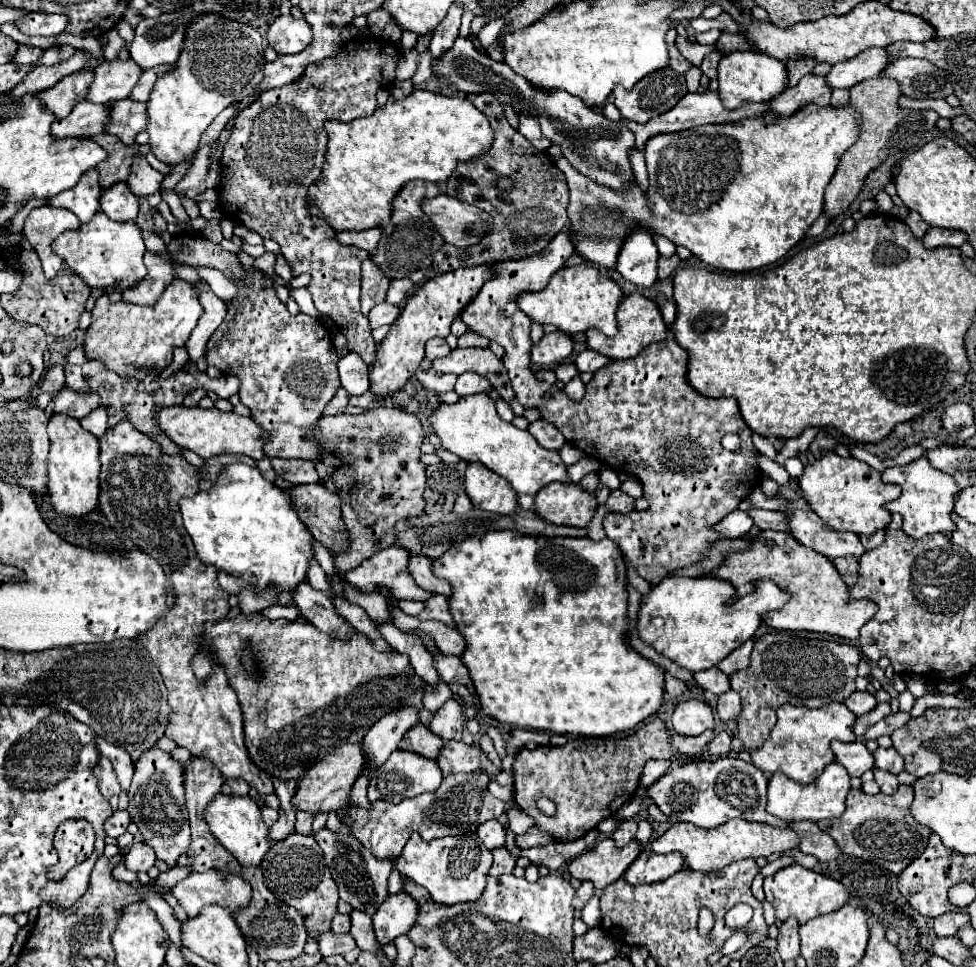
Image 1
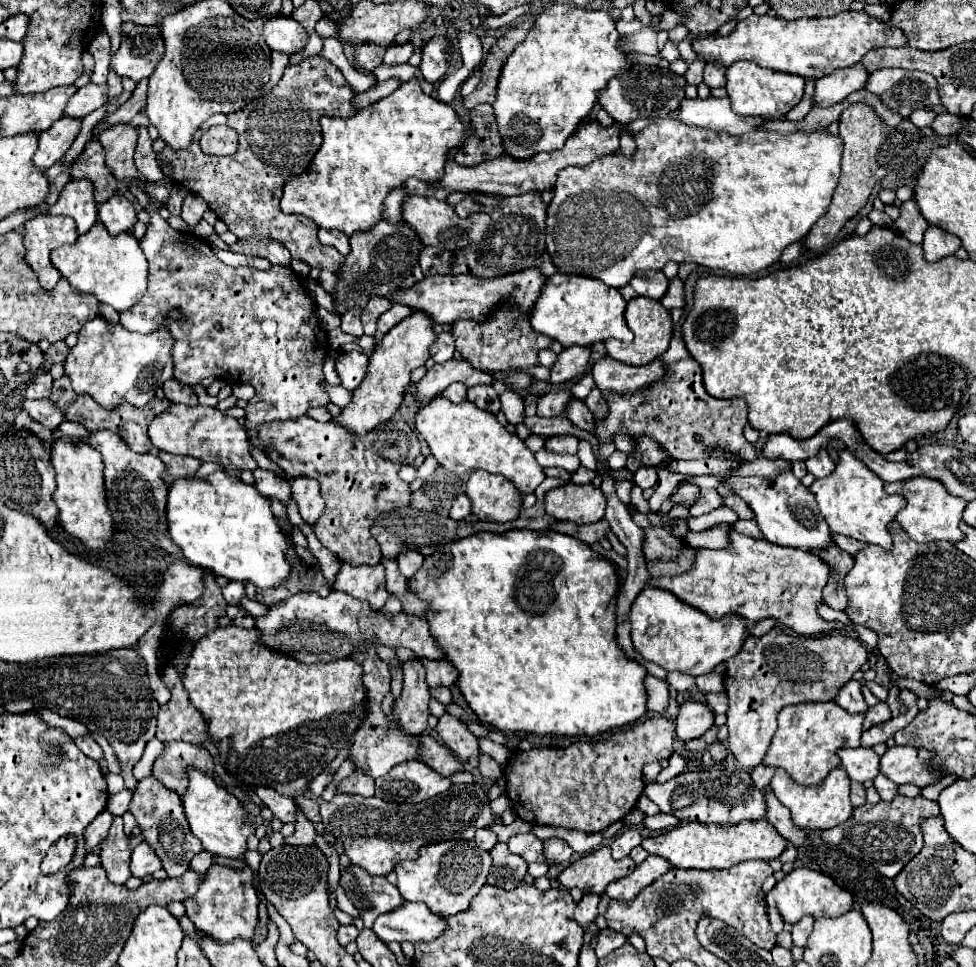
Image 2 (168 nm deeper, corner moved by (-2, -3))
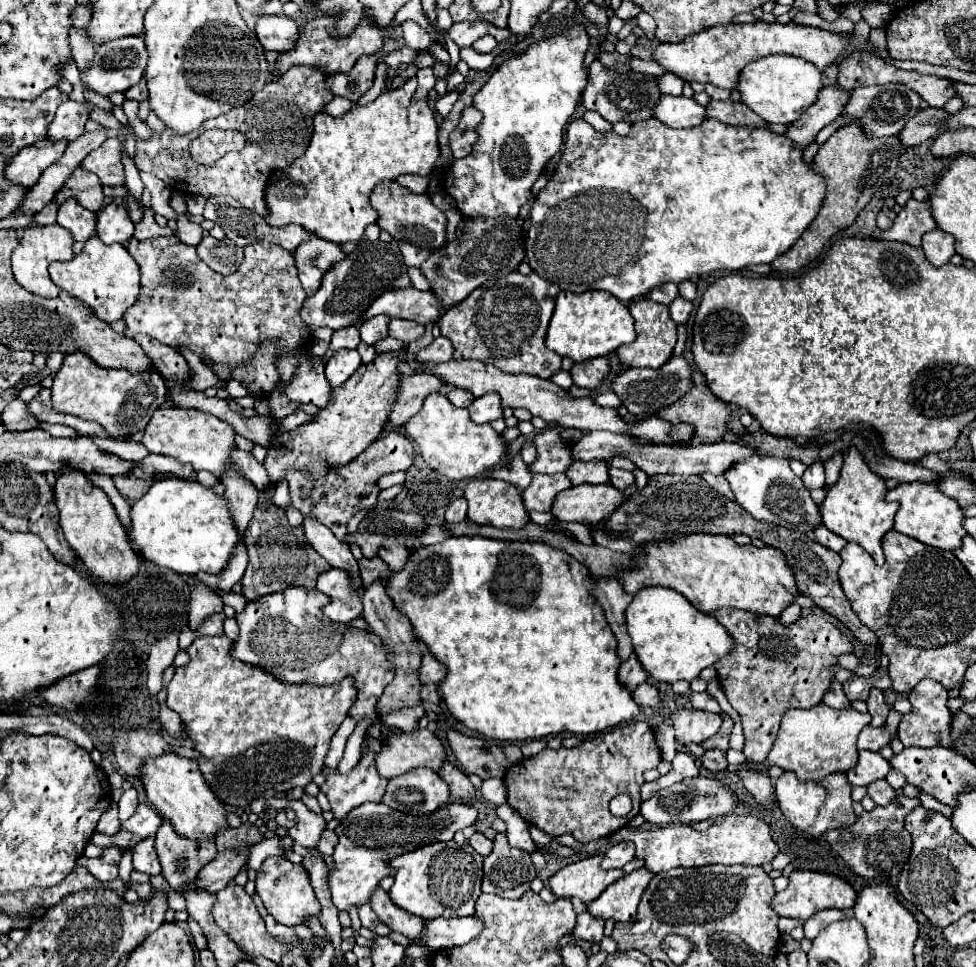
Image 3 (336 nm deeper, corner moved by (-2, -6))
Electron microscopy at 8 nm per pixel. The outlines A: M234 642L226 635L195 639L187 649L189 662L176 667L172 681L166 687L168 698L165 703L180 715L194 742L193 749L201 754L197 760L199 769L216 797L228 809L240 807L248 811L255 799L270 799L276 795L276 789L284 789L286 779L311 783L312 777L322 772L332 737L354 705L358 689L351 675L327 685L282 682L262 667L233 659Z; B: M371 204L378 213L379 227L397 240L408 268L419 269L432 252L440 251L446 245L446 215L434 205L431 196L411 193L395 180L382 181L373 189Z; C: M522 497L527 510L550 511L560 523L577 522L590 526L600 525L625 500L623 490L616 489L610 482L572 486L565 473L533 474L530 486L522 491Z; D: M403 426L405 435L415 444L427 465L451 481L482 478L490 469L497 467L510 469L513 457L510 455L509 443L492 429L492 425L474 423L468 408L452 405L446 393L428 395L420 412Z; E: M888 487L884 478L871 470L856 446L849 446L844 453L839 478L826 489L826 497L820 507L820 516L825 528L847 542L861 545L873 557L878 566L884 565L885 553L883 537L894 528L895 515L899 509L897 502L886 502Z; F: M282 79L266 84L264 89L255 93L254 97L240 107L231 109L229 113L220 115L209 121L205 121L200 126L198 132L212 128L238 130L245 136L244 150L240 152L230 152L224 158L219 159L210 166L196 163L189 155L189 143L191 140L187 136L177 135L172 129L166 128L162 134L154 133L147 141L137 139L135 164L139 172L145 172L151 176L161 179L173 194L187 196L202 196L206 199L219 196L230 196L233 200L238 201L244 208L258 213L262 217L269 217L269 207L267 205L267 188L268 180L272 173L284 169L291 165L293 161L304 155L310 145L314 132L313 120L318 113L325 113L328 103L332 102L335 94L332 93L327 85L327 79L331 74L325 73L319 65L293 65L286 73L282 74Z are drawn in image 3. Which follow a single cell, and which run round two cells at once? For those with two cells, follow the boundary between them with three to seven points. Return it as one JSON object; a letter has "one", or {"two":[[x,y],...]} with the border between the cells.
{"A":"one","B":{"two":[[398,242],[405,240],[418,248],[430,248],[433,251]]},"C":{"two":[[572,486],[562,490],[553,499],[550,510]]},"D":"one","E":"one","F":"one"}

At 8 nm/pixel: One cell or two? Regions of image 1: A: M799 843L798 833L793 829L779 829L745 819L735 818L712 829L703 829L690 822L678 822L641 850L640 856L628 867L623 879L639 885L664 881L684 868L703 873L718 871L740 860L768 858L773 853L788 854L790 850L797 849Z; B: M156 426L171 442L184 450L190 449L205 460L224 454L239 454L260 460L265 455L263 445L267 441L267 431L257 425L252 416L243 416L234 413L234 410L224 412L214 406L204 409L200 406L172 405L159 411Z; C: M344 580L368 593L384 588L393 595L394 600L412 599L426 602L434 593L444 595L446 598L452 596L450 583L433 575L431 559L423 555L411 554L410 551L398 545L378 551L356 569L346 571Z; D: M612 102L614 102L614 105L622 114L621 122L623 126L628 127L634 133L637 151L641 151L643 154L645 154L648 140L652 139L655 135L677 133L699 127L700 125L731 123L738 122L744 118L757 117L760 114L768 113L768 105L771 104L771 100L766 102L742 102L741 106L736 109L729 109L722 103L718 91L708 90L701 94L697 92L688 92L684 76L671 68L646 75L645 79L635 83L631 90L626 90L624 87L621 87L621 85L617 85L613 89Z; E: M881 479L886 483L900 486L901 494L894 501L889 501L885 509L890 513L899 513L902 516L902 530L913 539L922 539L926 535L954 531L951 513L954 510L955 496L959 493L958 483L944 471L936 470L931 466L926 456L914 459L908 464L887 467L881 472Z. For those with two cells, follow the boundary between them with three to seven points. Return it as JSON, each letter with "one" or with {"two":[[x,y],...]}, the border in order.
{"A":{"two":[[649,846],[660,854],[677,851],[684,859],[687,867]]},"B":"one","C":{"two":[[411,554],[406,570],[419,586],[426,588],[432,594]]},"D":{"two":[[688,93],[674,106],[646,122],[629,121],[622,118]]},"E":"one"}

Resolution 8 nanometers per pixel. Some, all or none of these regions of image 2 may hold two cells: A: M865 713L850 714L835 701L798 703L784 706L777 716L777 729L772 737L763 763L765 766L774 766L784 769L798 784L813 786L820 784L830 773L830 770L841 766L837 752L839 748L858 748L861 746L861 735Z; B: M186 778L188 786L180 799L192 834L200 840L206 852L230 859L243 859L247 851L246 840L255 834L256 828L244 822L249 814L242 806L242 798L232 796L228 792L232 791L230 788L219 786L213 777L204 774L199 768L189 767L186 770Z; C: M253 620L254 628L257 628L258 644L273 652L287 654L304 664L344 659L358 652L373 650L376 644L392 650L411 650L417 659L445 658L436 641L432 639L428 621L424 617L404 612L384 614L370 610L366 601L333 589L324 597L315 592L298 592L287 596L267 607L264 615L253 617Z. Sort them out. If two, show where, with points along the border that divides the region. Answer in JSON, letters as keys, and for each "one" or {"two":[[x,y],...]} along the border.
{"A":"one","B":"one","C":"one"}

